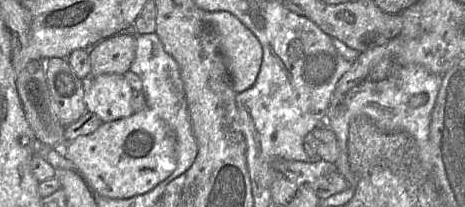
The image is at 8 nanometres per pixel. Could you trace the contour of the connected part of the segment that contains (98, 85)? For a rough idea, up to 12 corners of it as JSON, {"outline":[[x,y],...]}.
{"outline":[[122,75],[84,80],[87,111],[102,122],[134,114]]}

